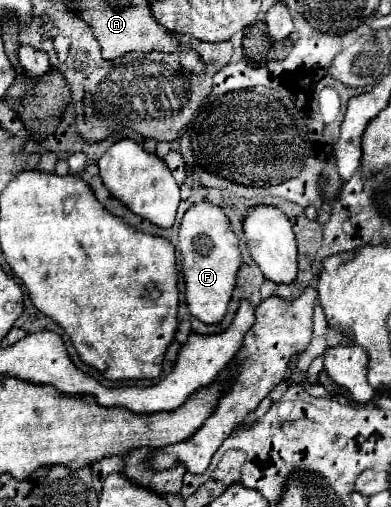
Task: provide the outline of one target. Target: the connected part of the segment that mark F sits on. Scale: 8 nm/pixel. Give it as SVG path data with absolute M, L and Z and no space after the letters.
M211 203L191 205L179 227L179 251L183 255L181 265L187 283L185 297L191 315L209 325L219 323L227 313L237 283L237 271L241 267L239 239L235 237L225 211Z

